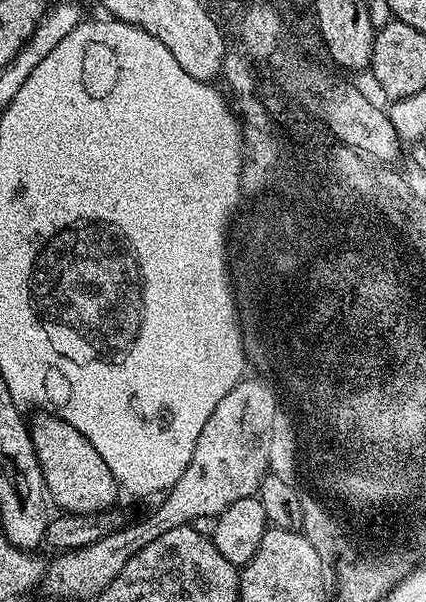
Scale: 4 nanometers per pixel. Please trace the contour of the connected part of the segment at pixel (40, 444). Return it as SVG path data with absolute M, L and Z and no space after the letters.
M52 412L45 413L42 418L32 419L31 433L48 497L70 514L95 514L110 509L116 503L113 501L119 495L119 487L103 456L71 424Z

